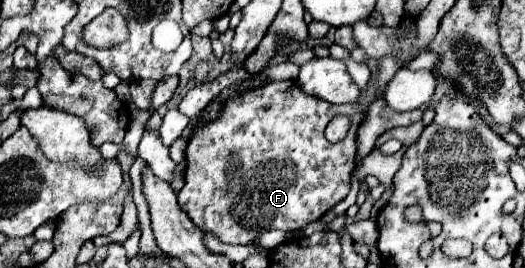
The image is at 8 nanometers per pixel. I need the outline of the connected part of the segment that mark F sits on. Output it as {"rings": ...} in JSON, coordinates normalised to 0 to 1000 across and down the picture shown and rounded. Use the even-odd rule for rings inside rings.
{"rings":[[[790,82],[783,97],[760,97],[756,134],[756,201],[737,201],[718,224],[718,269],[707,276],[707,299],[695,336],[688,336],[684,373],[672,388],[634,396],[611,366],[585,366],[566,306],[535,299],[509,306],[493,328],[470,328],[455,358],[436,366],[421,388],[417,433],[371,478],[356,537],[356,627],[352,627],[352,694],[337,724],[345,784],[379,843],[383,858],[406,866],[429,910],[478,910],[490,881],[512,858],[573,858],[589,828],[608,821],[627,776],[646,761],[665,724],[665,649],[676,619],[676,500],[691,455],[691,403],[703,403],[707,381],[722,373],[722,343],[741,313],[749,276],[768,246],[779,209],[783,164],[794,142]],[[638,425],[661,425],[669,440],[669,485],[657,522],[630,537],[615,507],[619,470]]]}

